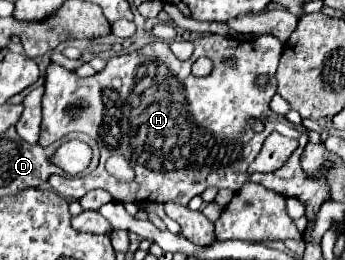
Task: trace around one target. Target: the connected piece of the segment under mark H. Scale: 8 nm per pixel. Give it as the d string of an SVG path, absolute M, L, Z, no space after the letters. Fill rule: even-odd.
M211 34L207 38L195 40L195 52L189 60L175 58L175 54L171 52L171 48L165 40L155 40L137 52L107 58L105 68L101 72L97 72L95 76L89 76L89 78L79 78L71 70L65 70L57 64L51 64L47 68L45 94L41 100L43 122L41 122L39 144L47 148L49 144L61 140L65 134L81 130L81 132L89 134L91 138L95 138L99 148L101 148L101 162L93 170L93 174L83 176L81 180L65 180L61 176L51 176L49 178L51 188L67 200L79 200L85 192L89 192L93 188L103 188L113 196L115 202L123 202L123 204L125 202L159 202L159 204L175 202L175 204L187 206L193 196L205 192L205 188L209 186L207 180L215 172L217 174L217 188L229 188L229 190L237 192L243 188L245 182L257 182L257 184L261 184L261 186L265 186L265 188L269 188L281 196L295 196L305 204L305 208L307 208L305 216L307 216L307 220L311 220L313 214L319 210L319 206L325 200L329 200L329 196L327 196L325 182L321 178L315 180L315 178L305 176L301 166L299 166L299 156L301 156L305 144L309 142L307 134L299 134L297 150L279 170L275 170L271 174L257 174L257 172L249 174L247 172L249 162L255 160L255 156L259 154L259 150L263 146L263 140L273 130L287 128L287 130L291 130L291 138L293 138L293 124L285 116L279 116L279 114L275 116L275 112L269 108L269 102L271 102L273 94L277 92L275 70L277 70L277 58L281 58L281 52L283 52L283 42L277 40L273 34L257 36L255 44L249 40L243 40L243 44L241 44L239 40L225 38L219 34ZM199 56L207 56L213 62L213 72L203 76L203 78L197 78L191 74L191 64ZM227 56L235 58L237 64L225 66L223 58L227 58ZM259 74L267 74L271 78L267 90L257 90L255 78ZM247 118L259 118L265 124L265 132L255 134L247 126ZM113 154L121 154L129 160L129 164L135 170L133 182L125 184L125 182L119 182L119 180L109 176L109 172L105 170L105 160Z

